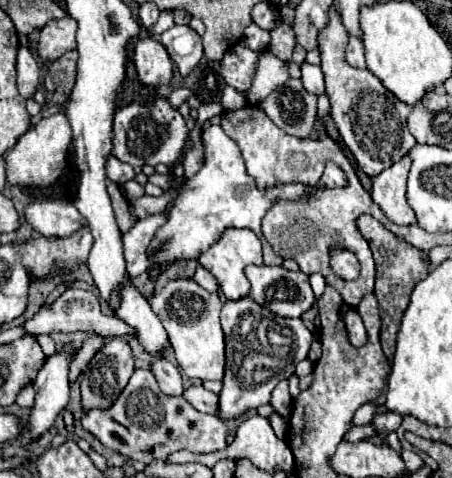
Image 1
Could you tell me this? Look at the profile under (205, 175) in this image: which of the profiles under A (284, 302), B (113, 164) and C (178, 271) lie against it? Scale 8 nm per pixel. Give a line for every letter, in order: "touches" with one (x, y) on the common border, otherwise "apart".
A: touches (272, 265)
B: apart
C: touches (176, 261)

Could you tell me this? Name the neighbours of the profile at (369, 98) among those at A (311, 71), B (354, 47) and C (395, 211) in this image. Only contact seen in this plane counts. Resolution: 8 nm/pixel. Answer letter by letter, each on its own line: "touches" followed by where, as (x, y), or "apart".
A: touches (324, 78)
B: touches (347, 62)
C: touches (389, 166)

